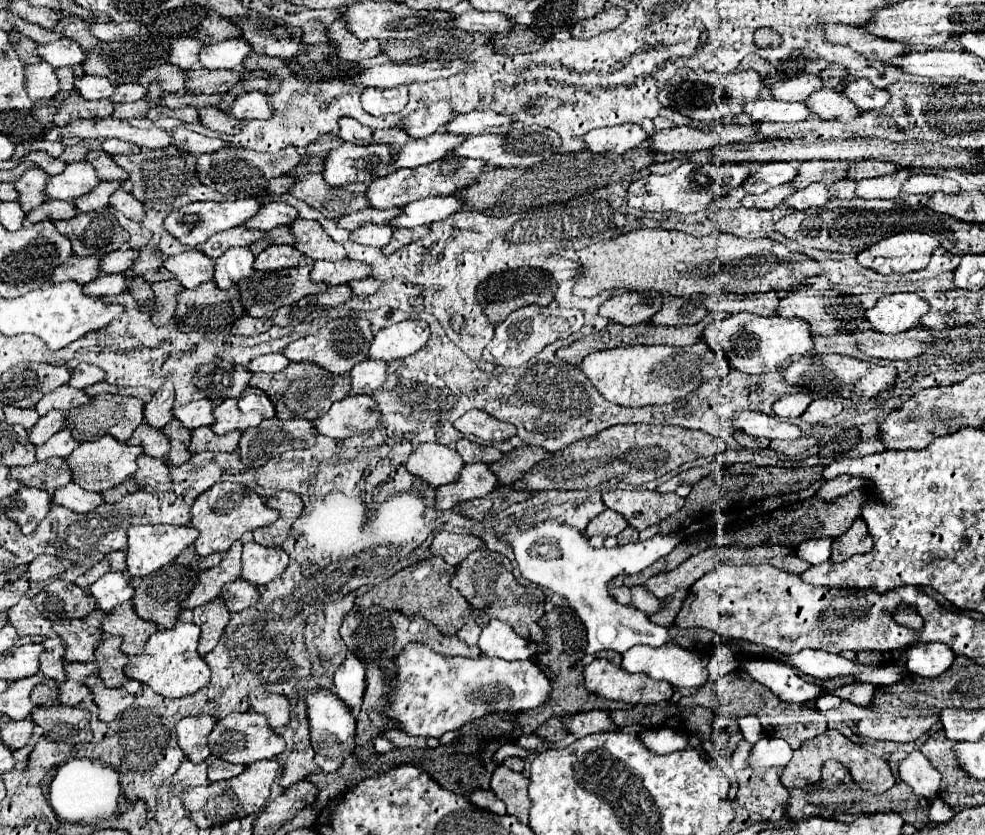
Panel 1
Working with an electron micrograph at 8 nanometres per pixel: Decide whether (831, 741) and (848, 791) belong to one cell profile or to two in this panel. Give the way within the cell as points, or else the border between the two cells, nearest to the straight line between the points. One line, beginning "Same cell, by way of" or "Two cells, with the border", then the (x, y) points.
Two cells, with the border (821, 772), (822, 764), (825, 764), (828, 760), (839, 761), (849, 770), (855, 783), (858, 783), (861, 789), (867, 791)

